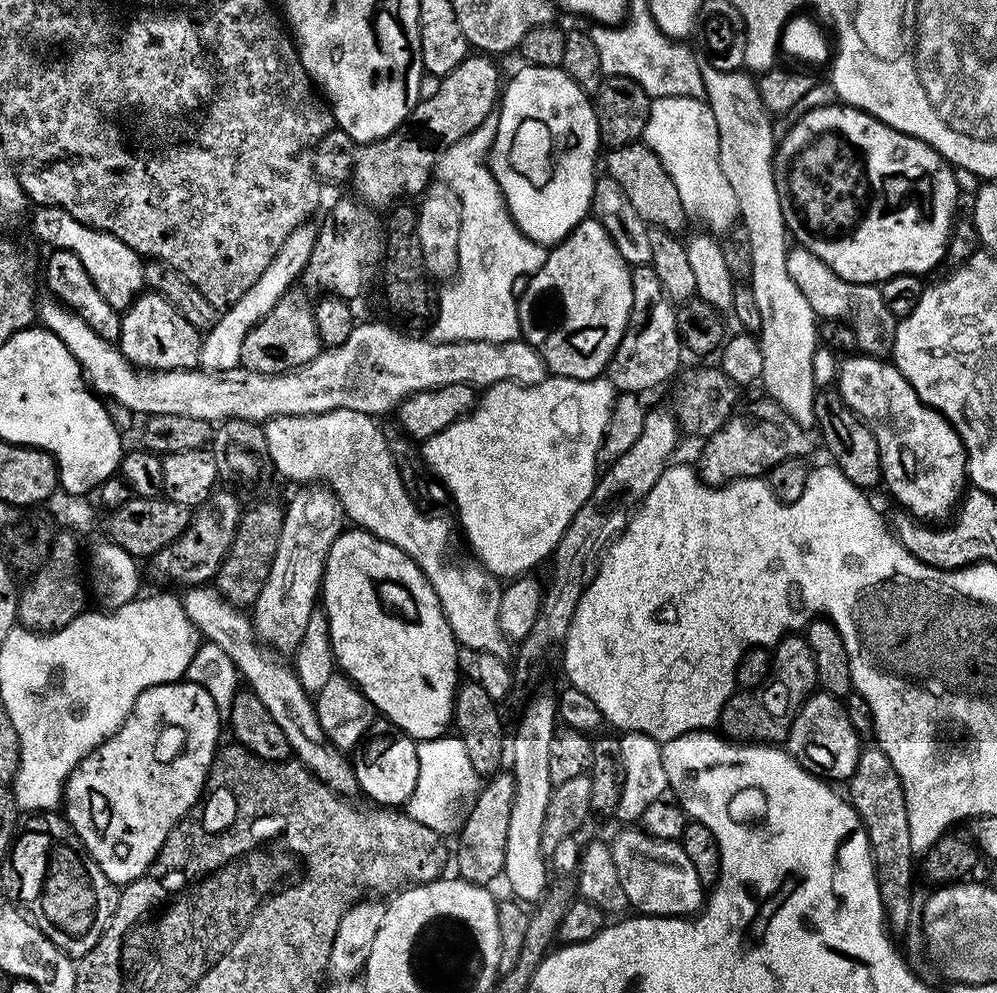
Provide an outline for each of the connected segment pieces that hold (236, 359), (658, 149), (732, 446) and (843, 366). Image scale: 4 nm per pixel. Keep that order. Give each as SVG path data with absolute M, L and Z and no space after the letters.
M305 222L287 233L278 254L272 259L270 266L266 266L262 278L258 278L258 282L254 282L254 286L250 286L250 290L246 290L246 294L242 294L242 298L234 302L234 306L225 308L219 313L216 324L203 333L200 342L201 369L223 370L240 367L242 342L246 334L250 334L252 327L274 308L278 298L282 298L295 285L292 283L295 280L297 283L303 277L306 262L314 250L317 231L315 223L312 225L312 222Z
M681 96L653 99L642 140L654 150L654 154L658 154L662 166L666 166L666 174L670 174L678 190L685 213L697 212L708 227L705 229L716 234L727 233L737 223L740 215L738 202L722 172L718 122L714 122L708 103Z
M776 401L749 403L745 408L744 412L735 413L703 443L698 474L709 487L719 487L739 478L763 477L780 460L805 457L812 446L807 429L801 427Z
M855 355L839 361L834 388L844 405L864 419L866 426L874 434L874 442L878 442L883 487L888 487L889 494L915 519L930 522L942 517L945 519L955 509L966 488L968 455L964 453L960 436L944 415L920 401L914 386L906 382L895 364L878 356Z

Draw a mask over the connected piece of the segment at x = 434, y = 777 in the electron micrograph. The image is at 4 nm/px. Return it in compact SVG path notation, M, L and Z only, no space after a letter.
M445 734L436 740L419 741L416 749L420 763L418 786L414 786L414 794L406 805L408 816L414 818L414 822L433 825L441 834L459 833L466 813L478 795L478 773L471 768L466 746L459 735Z

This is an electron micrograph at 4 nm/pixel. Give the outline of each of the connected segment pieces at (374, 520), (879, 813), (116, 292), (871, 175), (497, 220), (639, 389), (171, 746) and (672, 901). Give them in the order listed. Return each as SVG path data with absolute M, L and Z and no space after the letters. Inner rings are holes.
M330 410L317 416L273 416L263 425L271 467L276 467L288 480L320 479L322 483L329 484L336 495L333 496L335 503L344 507L345 517L355 527L363 528L365 532L385 540L395 548L401 548L414 563L423 568L429 584L436 591L436 597L440 599L444 617L450 622L454 621L461 637L472 636L472 644L477 650L503 653L504 636L500 633L501 581L479 562L444 564L440 555L448 548L448 524L436 516L423 516L425 513L422 508L410 500L410 494L406 486L402 486L402 478L392 461L384 428L376 424L379 423L373 417L358 410Z
M871 746L861 751L858 766L851 780L847 781L846 788L852 795L852 804L857 812L855 815L862 821L862 827L868 831L868 846L872 850L872 859L876 866L876 883L880 885L880 901L884 903L887 923L893 929L894 927L904 928L912 916L912 855L914 855L914 849L910 842L910 822L902 782L887 754L880 747Z
M45 204L35 209L32 216L32 232L40 240L45 240L49 249L68 248L78 254L78 262L86 266L86 274L90 274L90 282L98 286L98 294L110 302L118 310L129 308L133 300L145 291L143 278L145 261L126 242L122 242L111 232L103 232L101 228L92 228L74 219L66 210L57 204Z
M835 102L818 106L808 112L797 115L796 125L789 130L779 141L774 157L774 171L776 173L776 189L780 195L780 205L784 215L785 229L790 233L791 239L799 247L810 250L818 257L838 278L846 278L846 282L858 282L859 284L879 285L885 280L898 274L910 274L920 276L931 268L940 264L940 259L945 259L948 251L948 241L951 237L956 216L956 199L961 199L962 193L955 184L953 165L944 157L938 155L926 142L922 142L913 136L902 134L890 126L886 126L878 118L874 118L869 112L860 108L851 108L843 102Z
M496 116L486 119L470 134L466 134L454 146L440 154L440 163L434 172L443 183L449 185L457 197L462 212L462 230L458 238L458 262L452 284L438 296L436 319L430 328L431 339L437 342L455 342L457 340L485 340L486 342L510 342L521 339L520 309L517 289L512 289L516 279L527 277L536 272L542 262L546 262L548 248L534 242L512 220L504 196L500 193L498 182L490 167L492 143L496 137Z
M638 264L632 268L634 302L630 310L630 322L624 331L618 350L610 358L606 379L617 393L635 392L645 394L651 388L664 384L680 368L680 331L676 321L676 308L658 282L651 264Z
M173 682L171 684L159 684L153 688L148 688L136 699L136 704L132 708L132 713L128 715L123 726L109 736L97 751L90 753L85 760L81 760L76 768L68 775L68 781L64 783L62 793L62 815L76 831L76 836L84 843L84 849L87 850L93 862L106 874L110 883L117 886L123 886L134 882L139 876L144 876L148 868L156 861L156 856L162 850L162 846L167 842L168 835L172 829L196 807L205 791L208 783L208 770L212 766L212 759L215 758L218 751L216 739L220 736L220 724L222 728L222 713L216 708L214 698L200 684L191 682Z
M643 835L620 836L616 841L611 841L612 863L616 866L616 872L620 875L620 889L624 892L624 899L629 905L633 904L637 913L646 916L679 916L681 918L692 918L705 907L706 888L704 892L705 881L698 876L694 863L687 857L684 848L677 847L676 864L663 864L660 860L652 860L647 864L643 860L644 848L646 843Z

